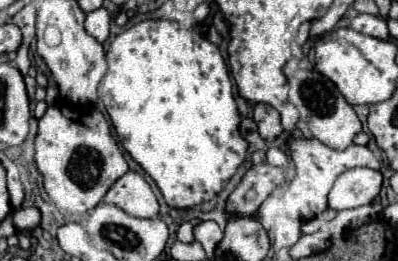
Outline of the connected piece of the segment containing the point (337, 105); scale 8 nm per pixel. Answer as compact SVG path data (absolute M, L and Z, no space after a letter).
M296 70L288 78L290 82L290 94L288 100L300 110L302 120L306 120L310 132L314 138L318 138L322 144L334 150L344 150L352 144L354 136L362 132L362 124L354 112L354 108L344 100L340 90L320 72L316 70Z

